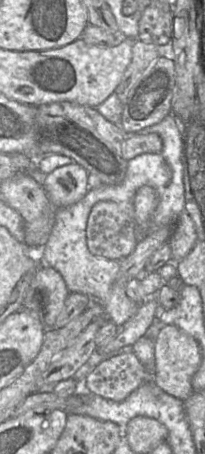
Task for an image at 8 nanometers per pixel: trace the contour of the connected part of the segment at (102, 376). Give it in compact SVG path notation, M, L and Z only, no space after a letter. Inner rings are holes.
M131 350L101 361L85 378L92 394L115 402L126 399L147 380L147 371Z

